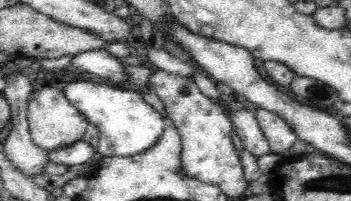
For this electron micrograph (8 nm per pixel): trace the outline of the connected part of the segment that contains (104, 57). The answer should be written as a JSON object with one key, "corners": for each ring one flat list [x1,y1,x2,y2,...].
{"corners":[[104,49,74,54,71,64,74,64,80,71,106,78,106,81,111,81,113,86,131,84,125,72,125,63]]}

